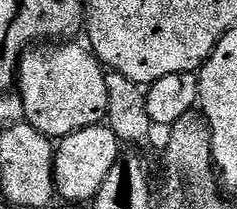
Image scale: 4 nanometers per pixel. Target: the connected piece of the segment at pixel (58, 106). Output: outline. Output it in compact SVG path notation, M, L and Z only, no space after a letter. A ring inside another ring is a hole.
M61 44L58 50L37 50L33 48L22 57L17 68L16 89L21 89L19 101L23 118L28 125L43 132L50 140L60 140L69 134L79 132L88 126L100 126L106 121L109 105L107 104L106 71L100 62L84 45Z

